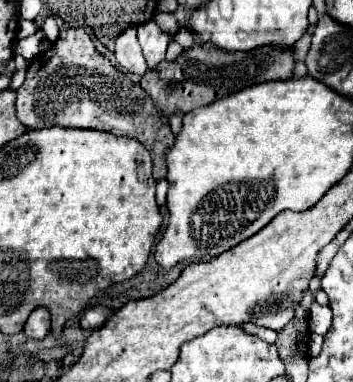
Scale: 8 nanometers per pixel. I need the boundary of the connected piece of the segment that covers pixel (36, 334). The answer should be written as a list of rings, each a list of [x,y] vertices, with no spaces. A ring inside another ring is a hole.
[[[36,308],[24,324],[24,334],[32,340],[42,340],[48,332],[50,332],[50,312],[46,308]]]

